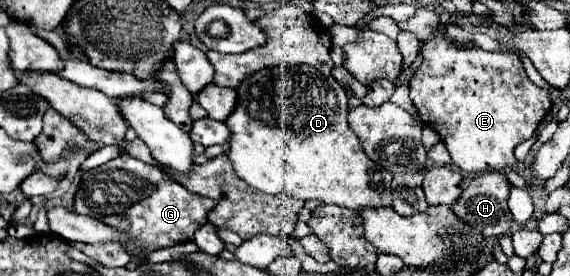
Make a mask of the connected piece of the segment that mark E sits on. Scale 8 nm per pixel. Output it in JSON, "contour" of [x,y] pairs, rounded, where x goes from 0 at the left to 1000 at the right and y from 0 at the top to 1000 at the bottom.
{"contour":[[[777,127],[746,149],[739,192],[742,228],[718,293],[721,366],[746,453],[770,482],[795,591],[812,627],[896,612],[907,591],[900,540],[939,489],[967,395],[960,322],[932,301],[914,214],[896,192],[805,178]]]}

